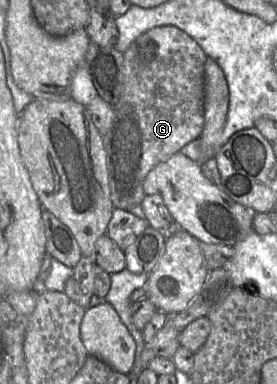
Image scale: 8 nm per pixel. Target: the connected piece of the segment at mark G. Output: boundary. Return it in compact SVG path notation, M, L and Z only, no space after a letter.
M157 26L137 37L126 49L122 65L122 93L113 107L114 119L104 134L110 198L117 209L129 211L146 196L143 182L159 163L200 137L204 126L204 66L207 55L187 33L175 26Z

